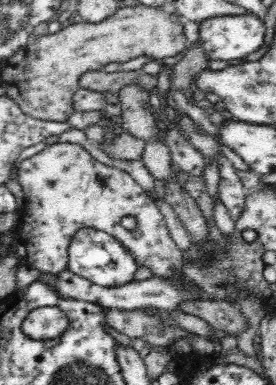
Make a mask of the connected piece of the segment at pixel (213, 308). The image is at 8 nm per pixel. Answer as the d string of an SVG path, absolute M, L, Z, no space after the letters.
M195 300L183 301L175 310L181 310L191 315L201 317L214 327L224 331L225 334L236 335L247 329L247 319L243 316L238 305L225 301Z

